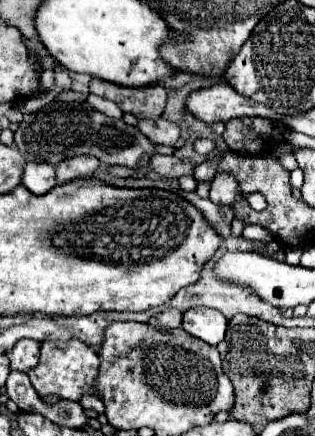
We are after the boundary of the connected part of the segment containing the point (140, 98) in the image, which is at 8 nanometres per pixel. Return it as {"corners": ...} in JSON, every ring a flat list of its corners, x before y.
{"corners":[[91,79,89,91,117,103,123,113,133,113,137,119,157,119,163,113,167,101,167,91,161,85,129,89,101,79]]}

